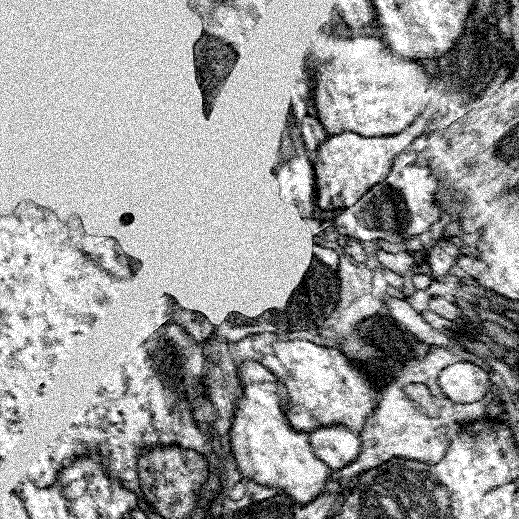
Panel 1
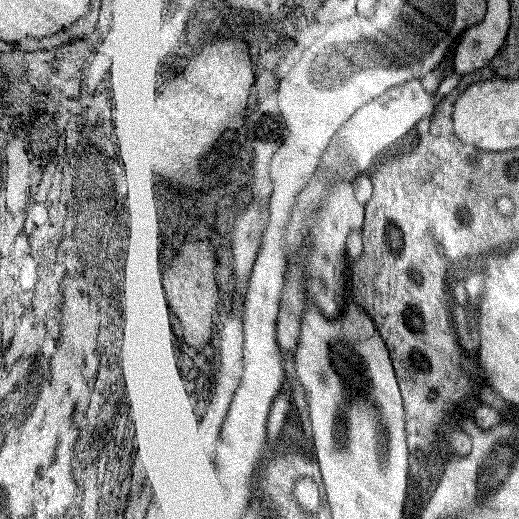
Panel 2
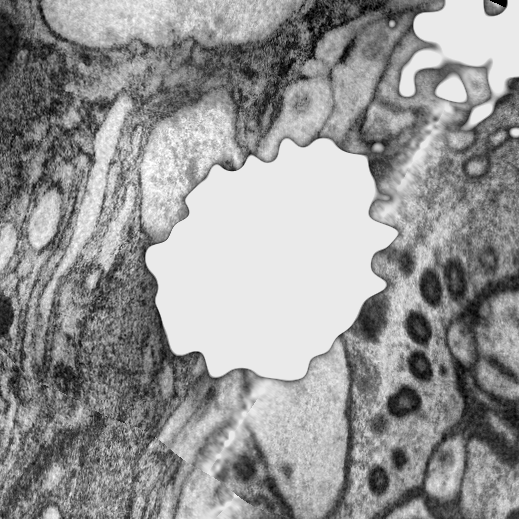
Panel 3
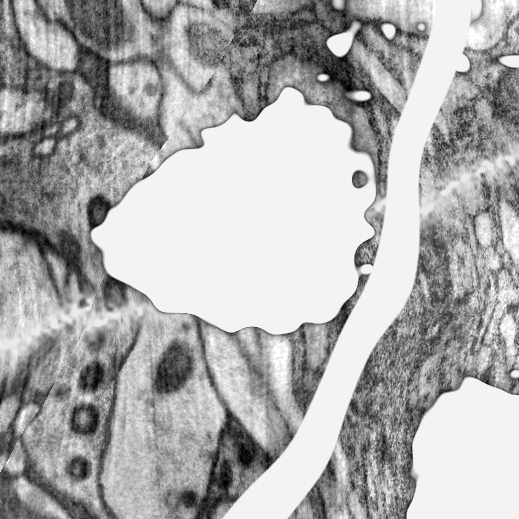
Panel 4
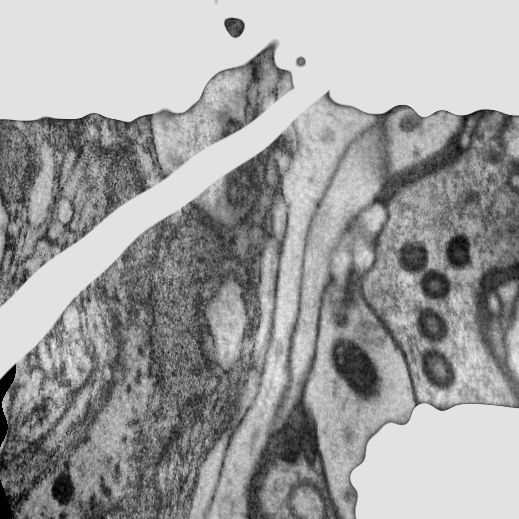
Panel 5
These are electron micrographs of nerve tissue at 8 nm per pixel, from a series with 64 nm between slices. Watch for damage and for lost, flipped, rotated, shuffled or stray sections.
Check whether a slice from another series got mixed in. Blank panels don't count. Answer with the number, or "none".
1

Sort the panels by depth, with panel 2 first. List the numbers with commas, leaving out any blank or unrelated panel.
2, 5, 4, 3

